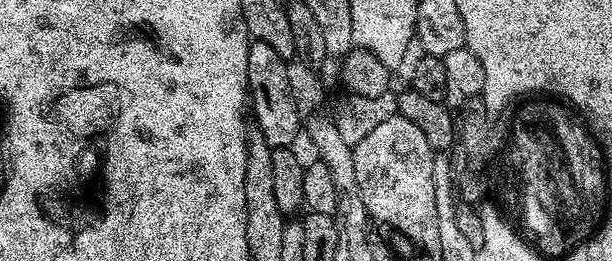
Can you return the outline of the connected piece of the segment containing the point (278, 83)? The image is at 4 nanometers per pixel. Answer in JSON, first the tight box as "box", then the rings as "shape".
{"box":[248,40,302,148],"shape":[[[252,40],[248,46],[248,94],[250,112],[256,115],[255,127],[268,147],[292,148],[296,135],[302,132],[302,117],[296,109],[294,94],[290,92],[288,64],[266,42]]]}

